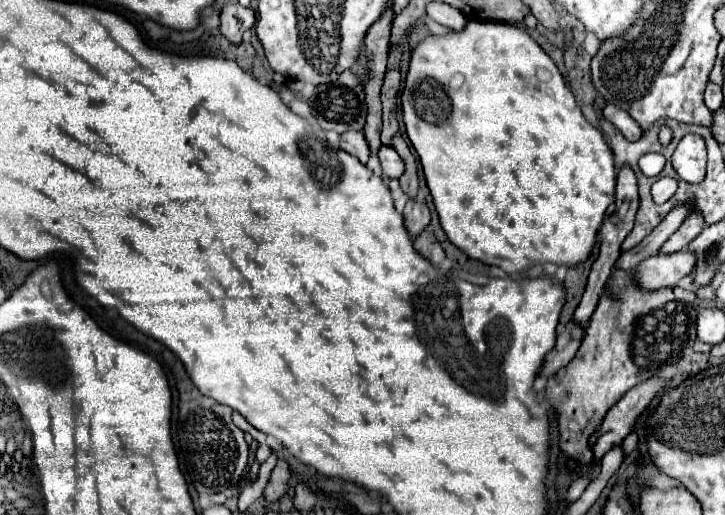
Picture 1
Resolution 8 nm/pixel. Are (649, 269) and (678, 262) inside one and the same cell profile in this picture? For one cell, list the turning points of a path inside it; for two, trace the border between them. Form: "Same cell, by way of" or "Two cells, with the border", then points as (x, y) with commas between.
Same cell, by way of (663, 266)

